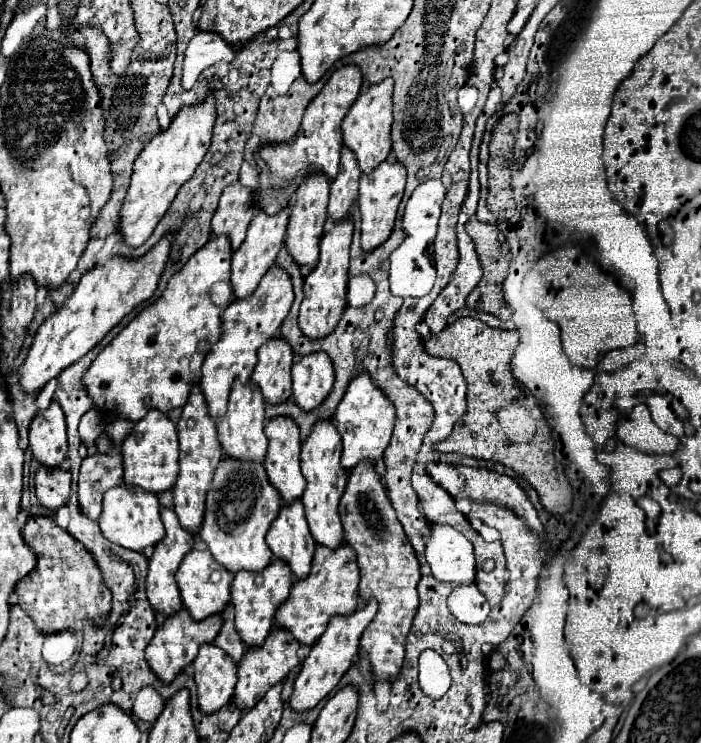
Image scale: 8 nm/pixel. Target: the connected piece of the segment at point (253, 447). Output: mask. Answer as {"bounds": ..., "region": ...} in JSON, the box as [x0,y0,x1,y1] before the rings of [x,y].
{"bounds":[217,381,267,461],"region":[[[235,381],[229,395],[227,413],[223,415],[223,419],[217,419],[217,433],[219,433],[219,443],[223,447],[223,455],[249,459],[249,461],[263,461],[267,453],[267,435],[263,433],[263,427],[265,427],[263,393],[253,381],[247,381],[247,383]]]}

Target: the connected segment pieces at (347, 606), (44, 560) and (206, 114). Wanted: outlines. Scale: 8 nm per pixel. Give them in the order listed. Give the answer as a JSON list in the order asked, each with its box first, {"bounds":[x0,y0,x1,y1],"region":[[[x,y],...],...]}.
[{"bounds":[275,543,359,645],"region":[[[341,543],[337,549],[329,549],[325,545],[317,545],[311,571],[305,579],[299,579],[293,583],[289,597],[279,605],[275,623],[305,645],[313,645],[321,633],[325,631],[329,619],[333,615],[349,615],[359,605],[359,567],[357,567],[357,553],[347,545]]]},{"bounds":[15,515,111,635],"region":[[[43,515],[27,519],[23,539],[37,555],[37,565],[17,583],[15,593],[19,597],[19,607],[33,619],[35,627],[51,635],[59,631],[77,631],[85,621],[103,625],[111,611],[111,591],[105,587],[91,553],[67,531],[57,527],[51,517]]]},{"bounds":[119,93,215,247],"region":[[[207,93],[207,97],[195,105],[185,105],[181,111],[173,117],[167,131],[159,131],[141,151],[133,165],[131,185],[121,209],[121,221],[119,231],[127,245],[139,247],[143,245],[149,235],[155,231],[161,217],[171,207],[177,191],[181,185],[191,179],[197,165],[201,163],[203,155],[209,149],[211,141],[211,129],[215,123],[215,95]]]}]

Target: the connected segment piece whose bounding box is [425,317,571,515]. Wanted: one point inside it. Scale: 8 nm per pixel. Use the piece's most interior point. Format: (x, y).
(503, 423)

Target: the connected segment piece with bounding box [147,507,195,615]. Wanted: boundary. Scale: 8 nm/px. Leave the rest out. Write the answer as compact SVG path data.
M163 507L161 509L161 521L165 525L165 537L153 547L153 555L149 557L149 575L147 575L147 599L151 603L151 607L155 611L163 611L165 615L175 613L177 609L181 609L181 595L179 595L179 587L175 583L175 571L181 565L181 559L193 549L195 545L195 535L187 529L181 527L177 515L173 509Z

